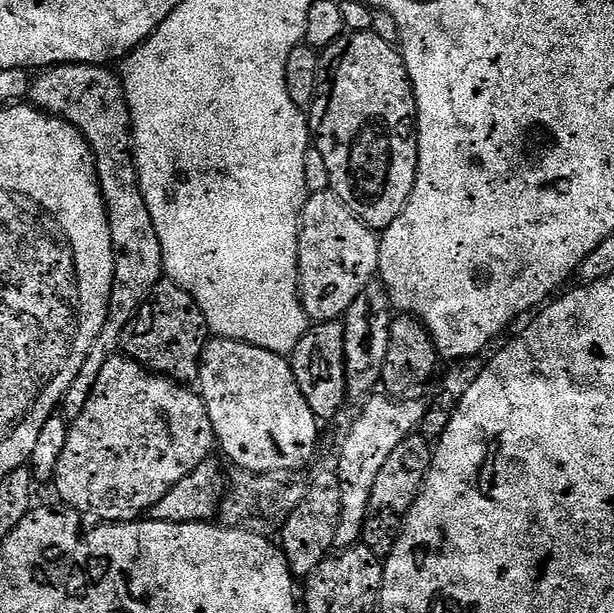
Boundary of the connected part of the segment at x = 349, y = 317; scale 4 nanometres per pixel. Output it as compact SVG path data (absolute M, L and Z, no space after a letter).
M378 278L350 302L342 317L344 325L344 377L348 387L348 396L363 401L373 395L380 384L382 366L386 366L386 350L390 347L390 326L394 319L394 309L388 301L388 290Z

